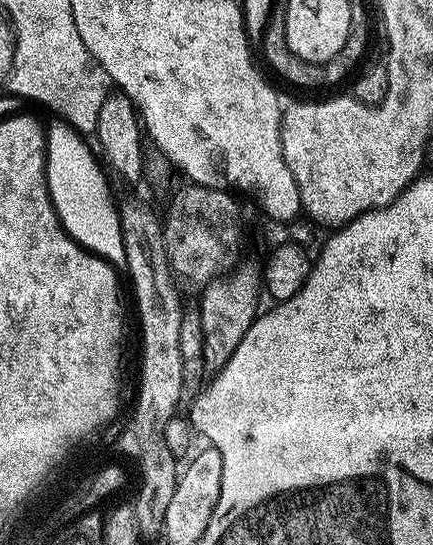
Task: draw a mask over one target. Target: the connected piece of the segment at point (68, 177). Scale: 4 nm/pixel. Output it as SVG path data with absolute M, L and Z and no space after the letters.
M59 118L54 122L53 126L50 125L46 129L45 174L48 176L49 195L52 198L53 207L60 217L64 230L88 252L104 258L115 270L123 272L126 271L127 264L120 213L107 186L107 180L103 174L104 169L98 157L94 154L92 147L90 146L89 148L86 142L88 141L77 133L72 126Z

